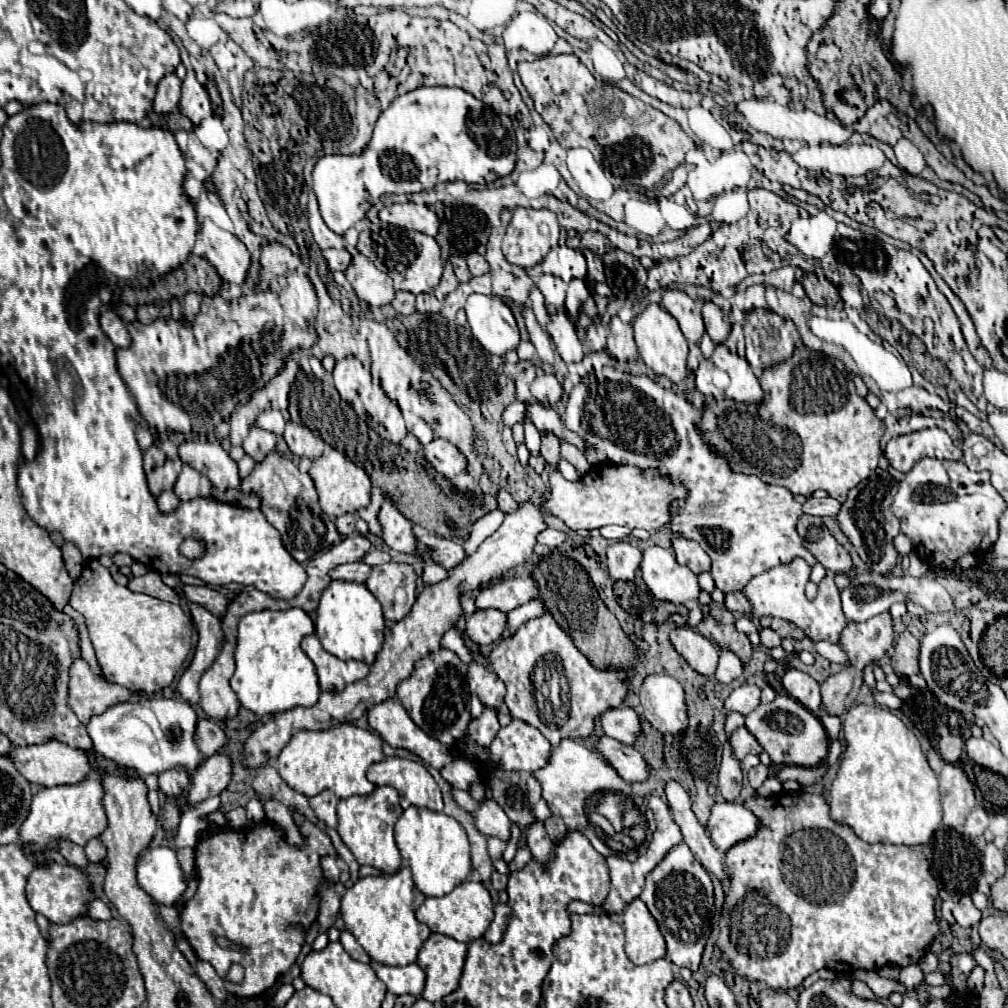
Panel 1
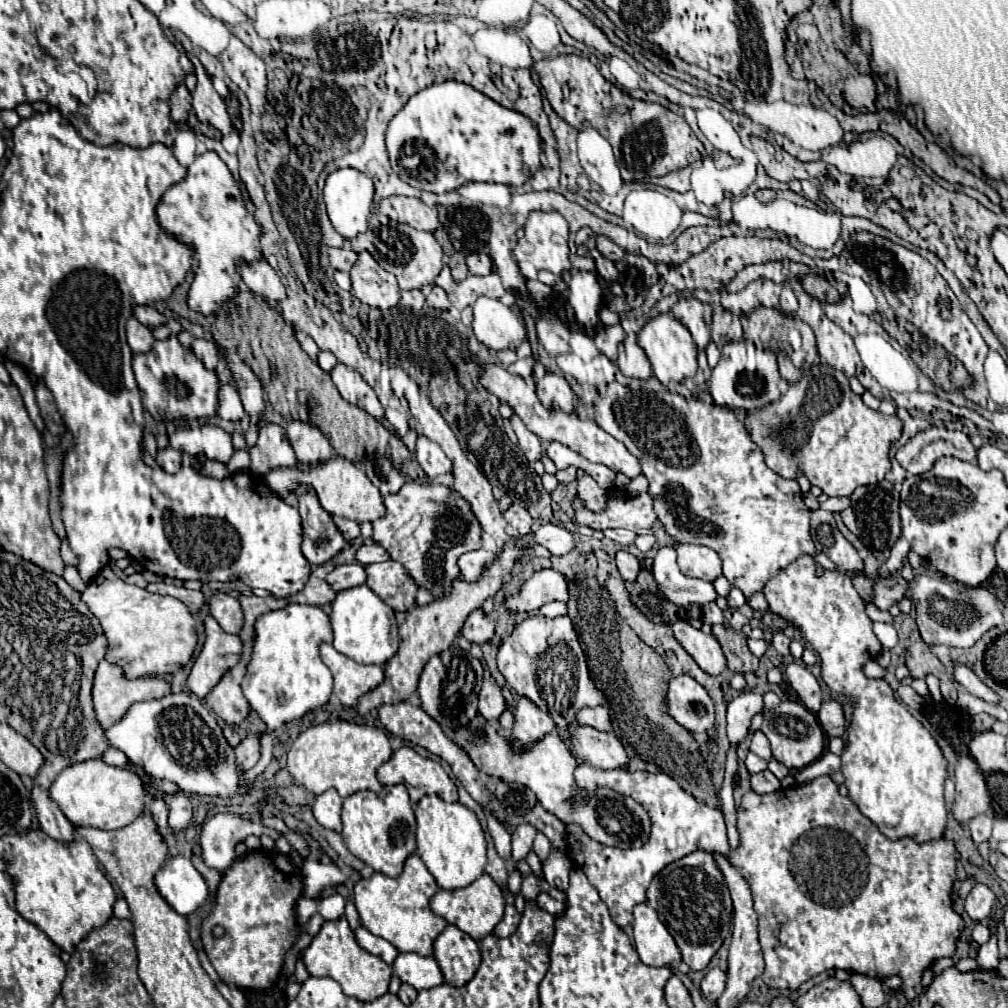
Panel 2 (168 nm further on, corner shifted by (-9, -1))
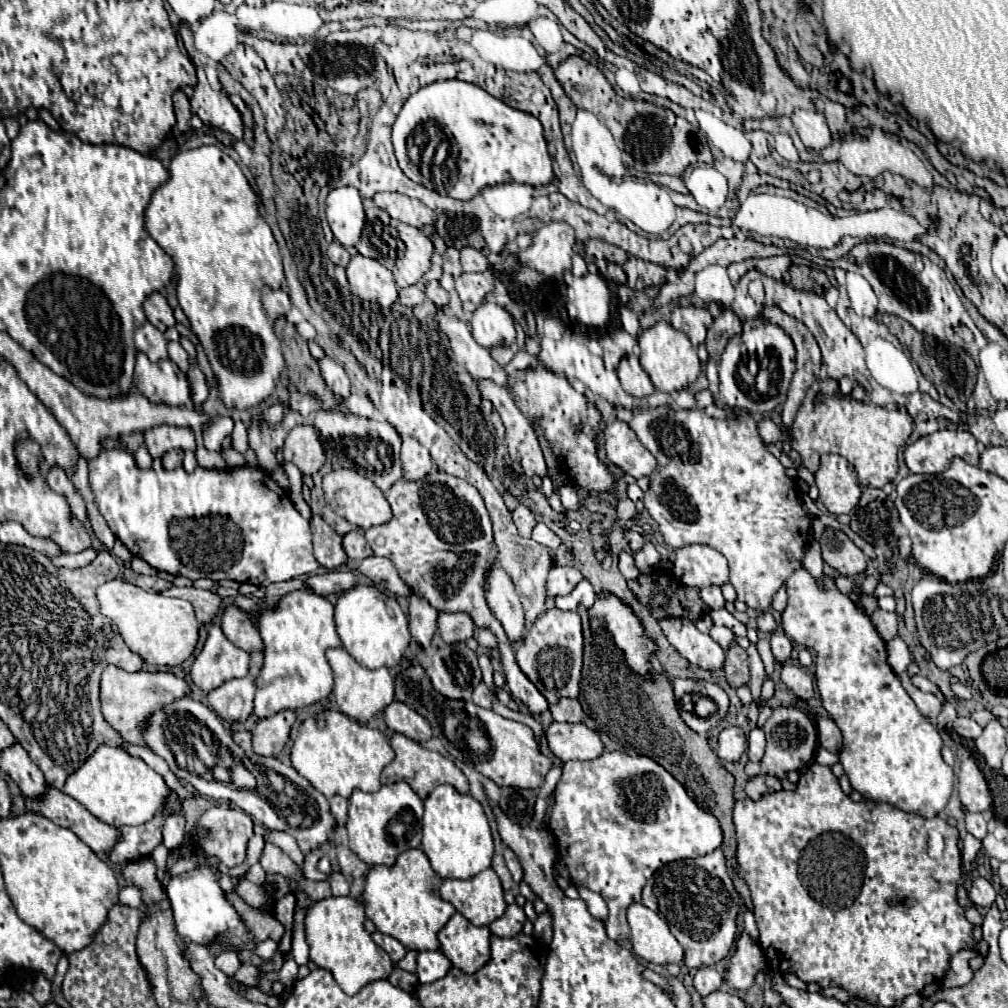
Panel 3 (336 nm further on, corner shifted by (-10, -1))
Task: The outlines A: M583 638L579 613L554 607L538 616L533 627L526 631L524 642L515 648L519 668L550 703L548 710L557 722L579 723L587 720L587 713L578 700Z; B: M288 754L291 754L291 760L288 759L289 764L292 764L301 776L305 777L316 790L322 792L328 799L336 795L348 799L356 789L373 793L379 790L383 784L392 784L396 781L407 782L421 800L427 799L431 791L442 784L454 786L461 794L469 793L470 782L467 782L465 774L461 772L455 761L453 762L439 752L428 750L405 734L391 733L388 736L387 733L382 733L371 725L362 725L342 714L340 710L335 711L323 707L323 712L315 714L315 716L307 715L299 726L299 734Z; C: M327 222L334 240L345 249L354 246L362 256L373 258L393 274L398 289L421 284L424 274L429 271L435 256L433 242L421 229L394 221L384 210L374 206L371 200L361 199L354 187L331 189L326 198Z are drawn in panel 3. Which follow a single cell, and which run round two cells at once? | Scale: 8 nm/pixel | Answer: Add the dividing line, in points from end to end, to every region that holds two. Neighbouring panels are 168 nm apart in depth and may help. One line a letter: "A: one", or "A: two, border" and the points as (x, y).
A: two, border (577, 699), (561, 697), (556, 702), (550, 703)
B: two, border (388, 736), (387, 741), (394, 752), (394, 757), (380, 772), (379, 779), (383, 783)
C: two, border (365, 200), (363, 202), (364, 224), (355, 246)

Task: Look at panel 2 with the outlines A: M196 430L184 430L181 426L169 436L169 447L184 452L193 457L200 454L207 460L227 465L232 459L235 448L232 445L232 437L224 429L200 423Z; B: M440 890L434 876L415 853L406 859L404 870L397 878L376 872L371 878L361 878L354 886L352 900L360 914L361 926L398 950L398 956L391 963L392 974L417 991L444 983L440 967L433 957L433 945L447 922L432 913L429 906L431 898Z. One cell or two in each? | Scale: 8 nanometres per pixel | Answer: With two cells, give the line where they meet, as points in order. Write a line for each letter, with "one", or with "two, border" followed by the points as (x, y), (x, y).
A: one
B: two, border (398, 953), (412, 951), (419, 955), (432, 955)

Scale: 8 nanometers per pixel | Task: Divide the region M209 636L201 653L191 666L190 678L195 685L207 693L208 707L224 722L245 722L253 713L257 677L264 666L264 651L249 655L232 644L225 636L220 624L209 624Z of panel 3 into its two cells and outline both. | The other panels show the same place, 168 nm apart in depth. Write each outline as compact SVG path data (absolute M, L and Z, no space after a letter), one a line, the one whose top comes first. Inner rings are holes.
M209 624L209 636L191 666L190 678L206 693L228 680L247 676L250 655L232 644L220 624Z
M264 651L250 654L247 676L228 680L207 693L208 707L224 722L245 722L253 713L257 677L264 666Z

